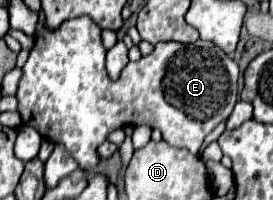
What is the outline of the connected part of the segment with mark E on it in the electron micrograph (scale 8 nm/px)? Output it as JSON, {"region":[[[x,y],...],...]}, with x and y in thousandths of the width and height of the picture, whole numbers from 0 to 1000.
{"region":[[[326,80],[238,100],[216,140],[172,140],[143,100],[128,220],[70,400],[62,500],[84,620],[136,640],[158,690],[231,720],[319,850],[370,810],[355,740],[392,680],[429,640],[516,620],[516,580],[546,640],[582,610],[612,720],[729,760],[751,680],[846,570],[868,510],[868,380],[875,330],[839,270],[802,270],[788,220],[722,200],[714,220],[575,210],[553,270],[473,310],[443,380],[407,400],[385,350],[370,140]]]}

